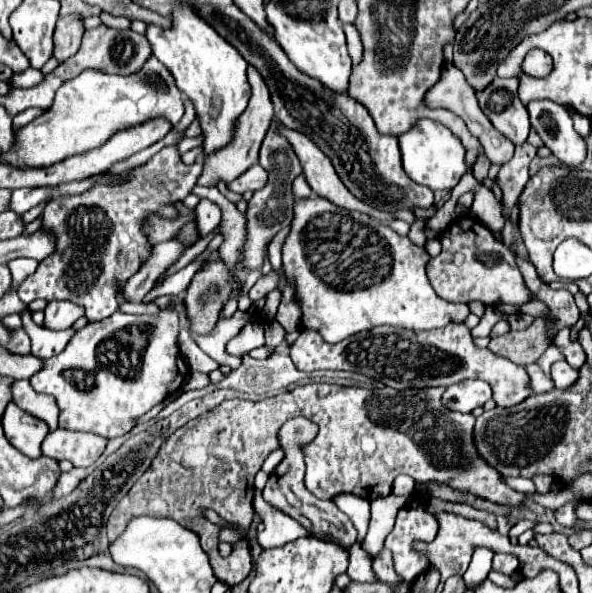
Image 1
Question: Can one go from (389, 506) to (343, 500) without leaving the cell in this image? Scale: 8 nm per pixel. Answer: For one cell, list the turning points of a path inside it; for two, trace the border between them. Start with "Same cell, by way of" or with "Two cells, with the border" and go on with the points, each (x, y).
Two cells, with the border (361, 546), (364, 539), (366, 538), (366, 534), (369, 529), (371, 519), (371, 502)

